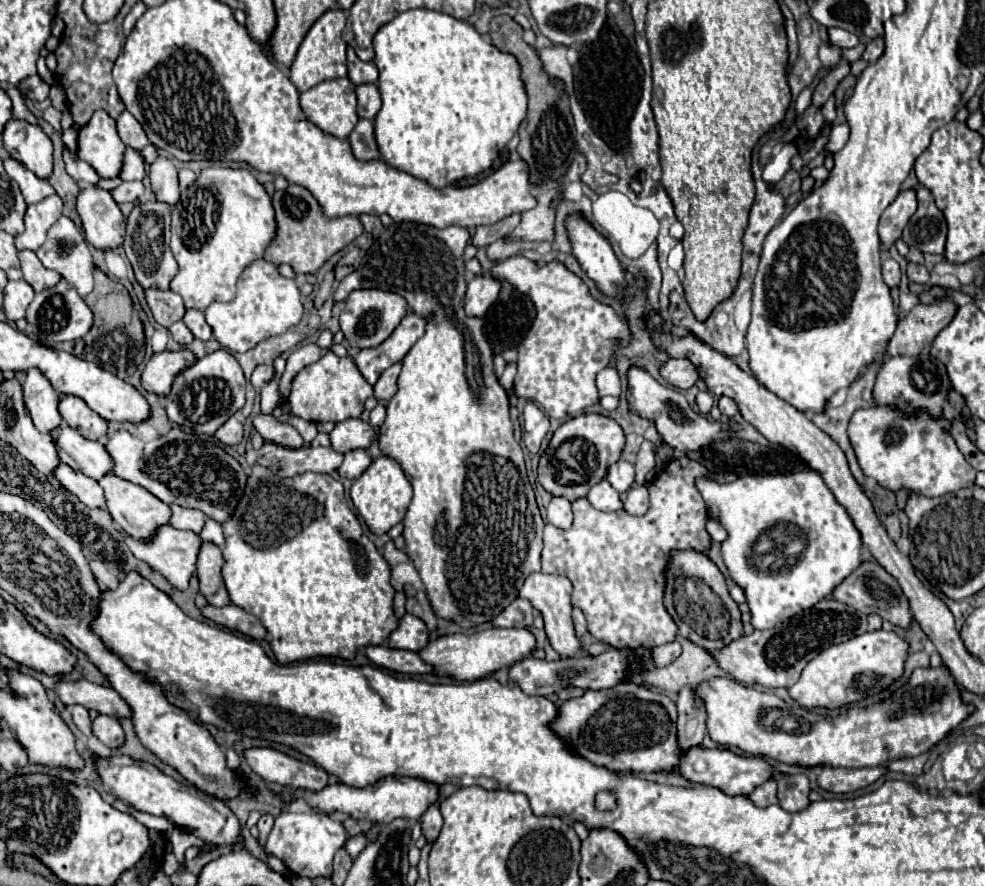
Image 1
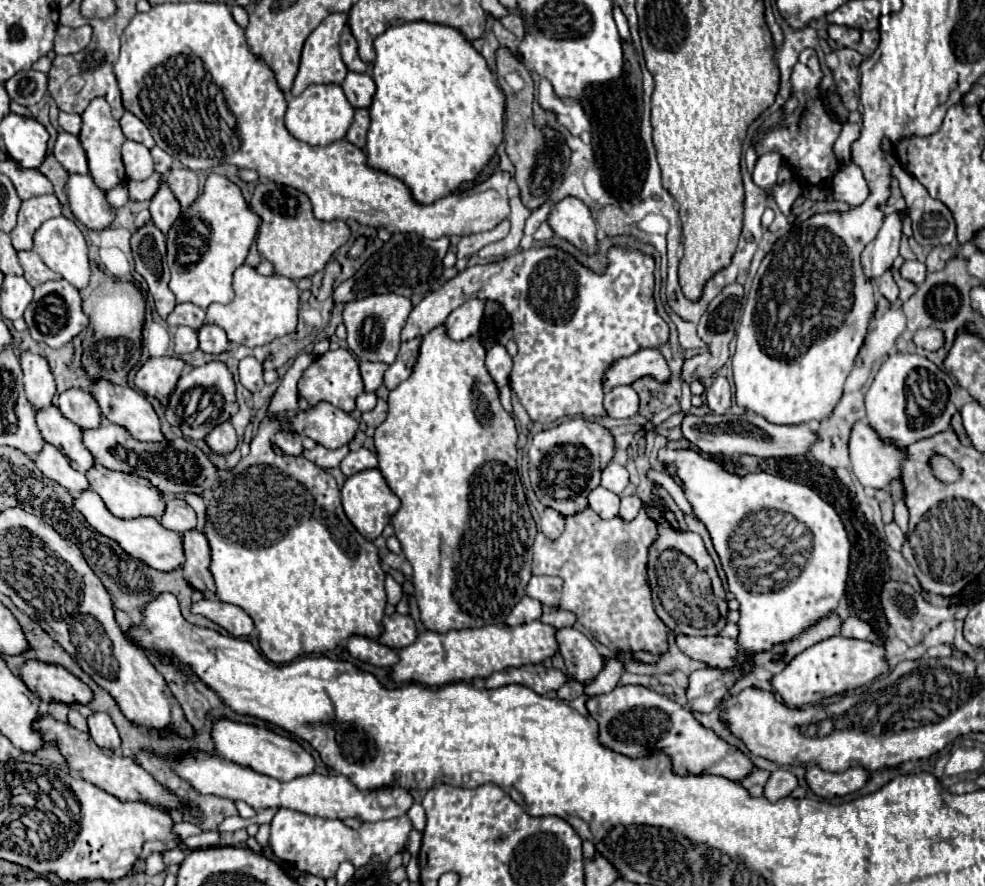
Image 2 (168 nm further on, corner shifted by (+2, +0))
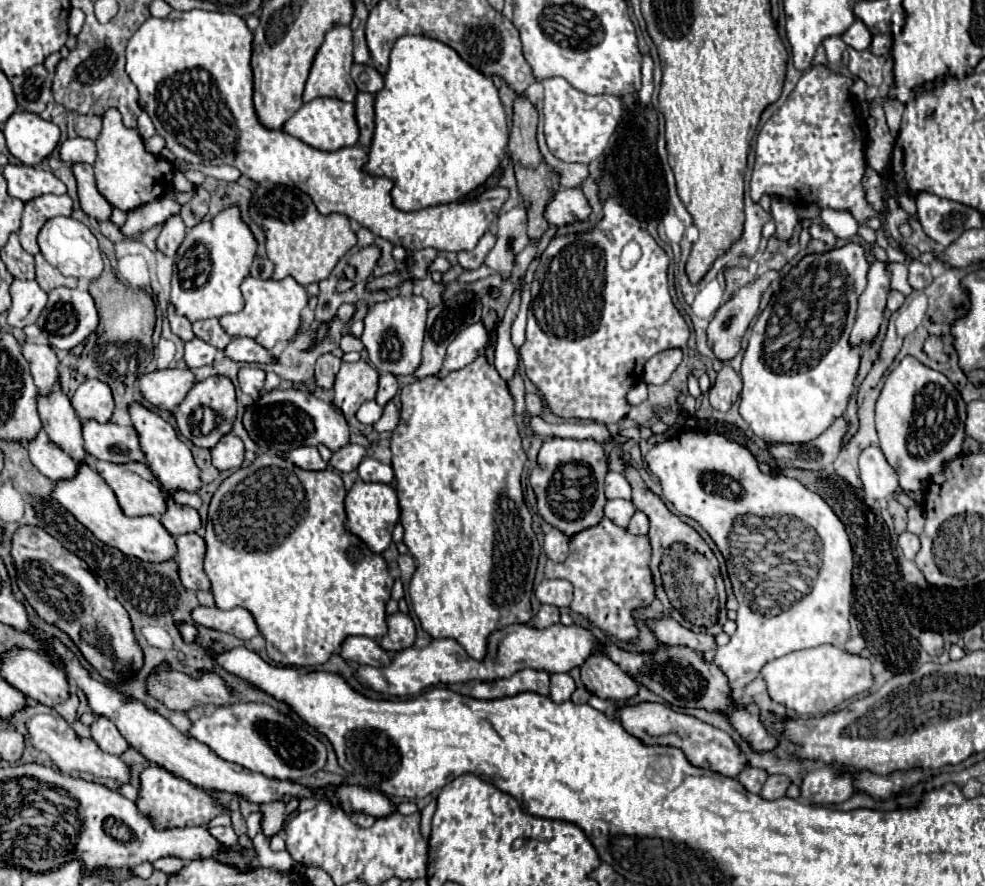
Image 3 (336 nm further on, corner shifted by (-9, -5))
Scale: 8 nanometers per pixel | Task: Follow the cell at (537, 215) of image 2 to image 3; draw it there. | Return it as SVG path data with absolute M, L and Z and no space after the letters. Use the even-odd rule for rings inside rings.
M523 278L519 282L519 286L515 288L513 292L513 298L505 310L505 316L503 320L499 322L497 326L497 344L495 344L495 368L499 372L499 376L509 382L515 372L519 370L519 352L517 348L511 344L511 336L509 336L509 330L511 330L511 324L519 312L519 304L521 304L521 292L523 292Z

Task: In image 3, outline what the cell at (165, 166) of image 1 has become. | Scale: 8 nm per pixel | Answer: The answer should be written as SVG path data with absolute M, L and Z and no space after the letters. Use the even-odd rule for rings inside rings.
M173 214L163 224L163 230L161 230L159 238L157 238L157 248L167 256L175 256L177 248L181 246L183 238L185 238L185 230L187 228L185 228L183 220L179 218L179 214Z

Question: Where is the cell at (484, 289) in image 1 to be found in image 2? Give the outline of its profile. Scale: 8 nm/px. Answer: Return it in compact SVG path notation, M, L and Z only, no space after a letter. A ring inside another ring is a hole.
M470 299L458 309L454 309L444 321L448 337L452 337L454 341L464 341L476 335L480 329L482 313L484 313L484 301L480 299Z

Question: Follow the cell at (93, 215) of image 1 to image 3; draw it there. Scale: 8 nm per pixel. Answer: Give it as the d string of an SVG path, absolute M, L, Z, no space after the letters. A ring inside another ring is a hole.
M75 164L73 172L75 172L75 178L77 178L77 190L79 190L81 210L89 218L95 218L97 222L109 220L113 206L99 194L97 182L95 182L95 174L93 174L93 166Z

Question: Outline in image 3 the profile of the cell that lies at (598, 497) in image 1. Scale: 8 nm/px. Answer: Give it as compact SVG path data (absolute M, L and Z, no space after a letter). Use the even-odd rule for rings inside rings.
M607 500L607 504L605 504L605 516L623 528L629 524L635 510L637 508L631 500Z

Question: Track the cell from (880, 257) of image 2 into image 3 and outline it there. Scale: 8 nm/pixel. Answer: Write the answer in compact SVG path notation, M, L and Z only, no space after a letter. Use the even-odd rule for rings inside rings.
M875 260L869 268L869 274L867 274L869 284L867 284L867 290L859 296L859 318L851 332L851 342L855 344L871 342L879 332L885 302L891 292L891 286L889 286L891 274L887 270L889 264L891 264L889 260L885 262Z

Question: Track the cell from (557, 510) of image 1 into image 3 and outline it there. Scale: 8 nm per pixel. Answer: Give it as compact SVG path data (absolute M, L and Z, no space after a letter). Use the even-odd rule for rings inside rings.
M551 528L551 532L545 536L543 548L551 560L563 562L569 554L569 538L559 528Z

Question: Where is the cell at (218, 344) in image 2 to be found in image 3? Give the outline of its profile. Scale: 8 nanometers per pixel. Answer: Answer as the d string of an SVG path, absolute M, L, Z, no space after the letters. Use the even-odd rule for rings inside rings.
M233 338L225 350L225 356L229 356L235 362L259 362L259 364L267 364L273 362L273 356L269 350L265 350L263 346L259 346L255 340L251 338Z

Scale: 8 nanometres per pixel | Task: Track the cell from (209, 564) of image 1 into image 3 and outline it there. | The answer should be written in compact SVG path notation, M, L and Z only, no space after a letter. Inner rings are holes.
M183 534L177 538L177 562L179 562L179 576L183 586L189 590L211 590L211 582L203 570L205 558L205 540L199 534Z

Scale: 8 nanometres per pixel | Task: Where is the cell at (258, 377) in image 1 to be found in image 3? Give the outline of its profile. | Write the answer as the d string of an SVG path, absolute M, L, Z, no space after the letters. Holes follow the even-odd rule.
M243 366L239 370L239 386L245 394L259 394L265 386L265 370L259 366Z

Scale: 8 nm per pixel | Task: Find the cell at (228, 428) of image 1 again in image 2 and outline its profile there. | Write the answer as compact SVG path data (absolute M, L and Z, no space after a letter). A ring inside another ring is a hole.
M226 421L226 423L222 423L222 425L218 425L216 429L212 429L210 433L208 433L208 437L206 437L206 443L208 443L208 447L214 451L214 453L218 453L218 455L228 455L228 453L232 453L234 449L236 449L236 431L234 431L234 427L230 425L230 421Z

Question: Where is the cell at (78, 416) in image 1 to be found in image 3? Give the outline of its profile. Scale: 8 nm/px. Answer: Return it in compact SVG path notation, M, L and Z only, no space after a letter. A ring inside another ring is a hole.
M85 380L71 398L71 404L77 416L87 422L95 420L105 424L113 414L113 396L105 382L101 380Z

